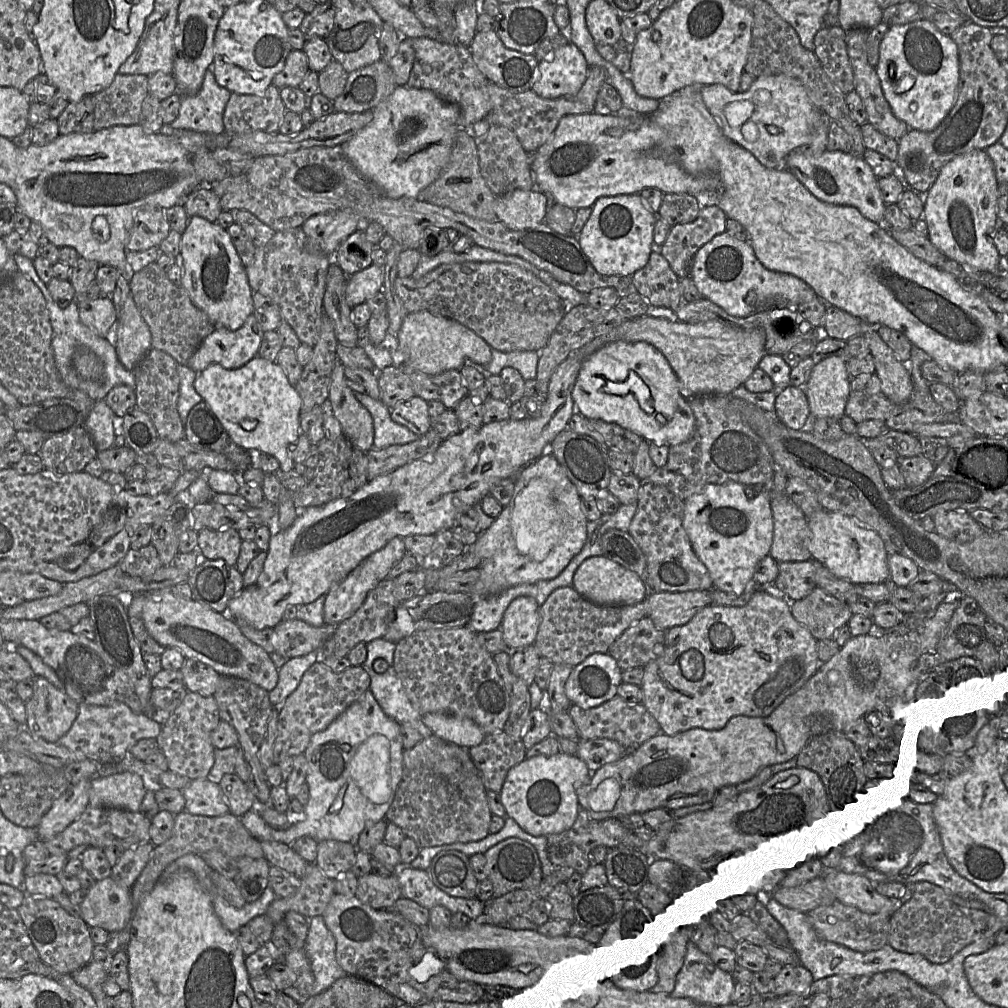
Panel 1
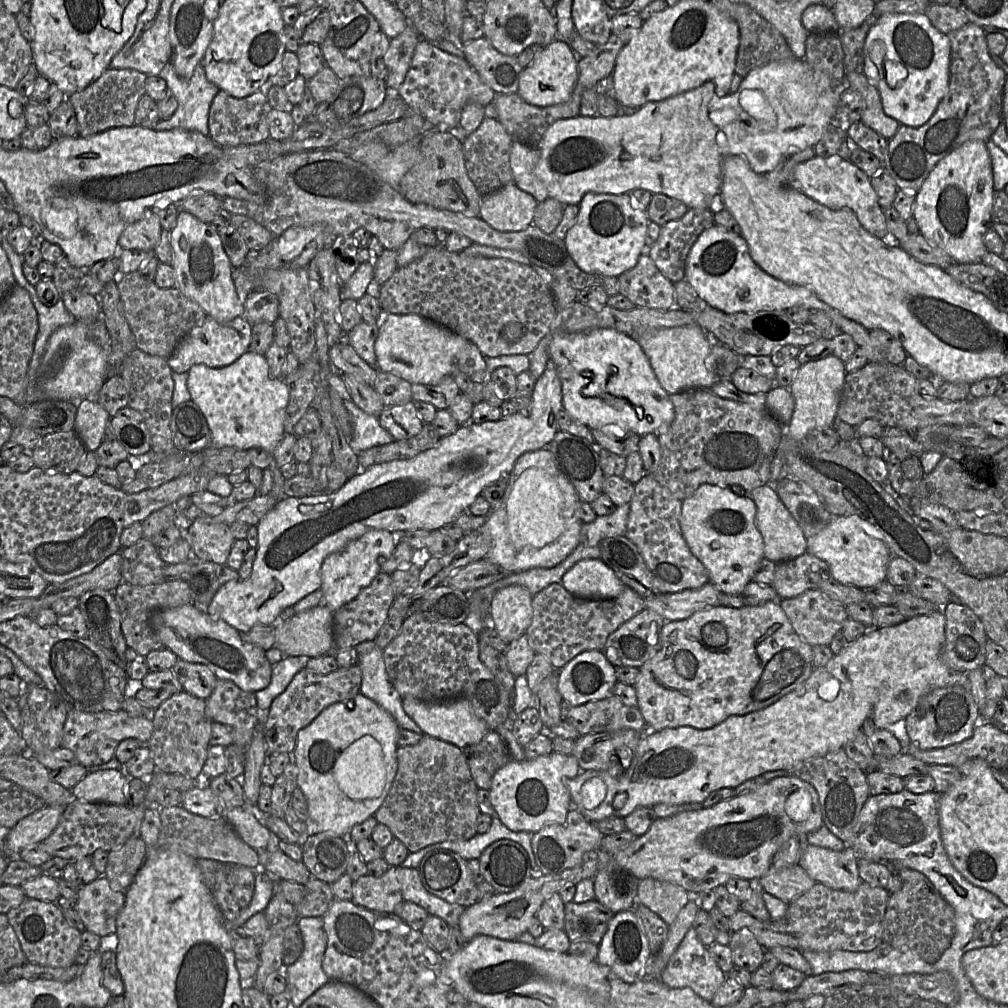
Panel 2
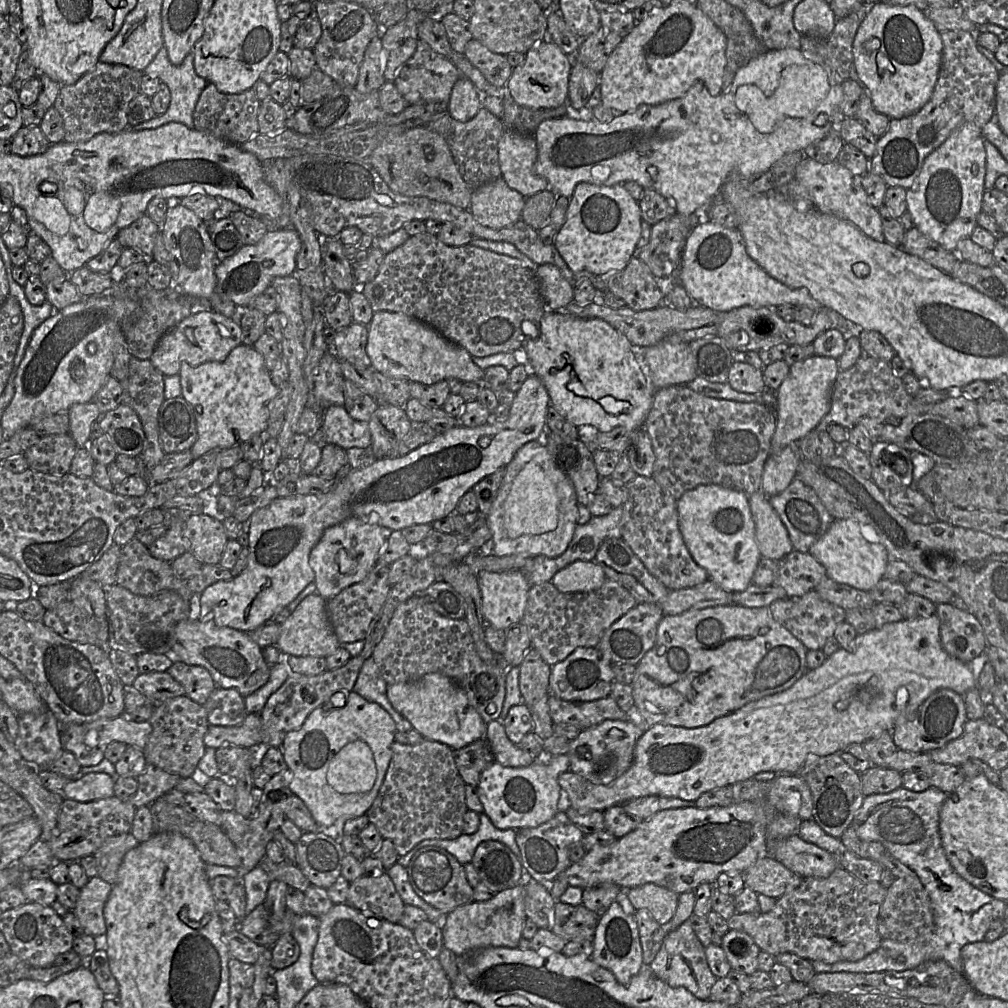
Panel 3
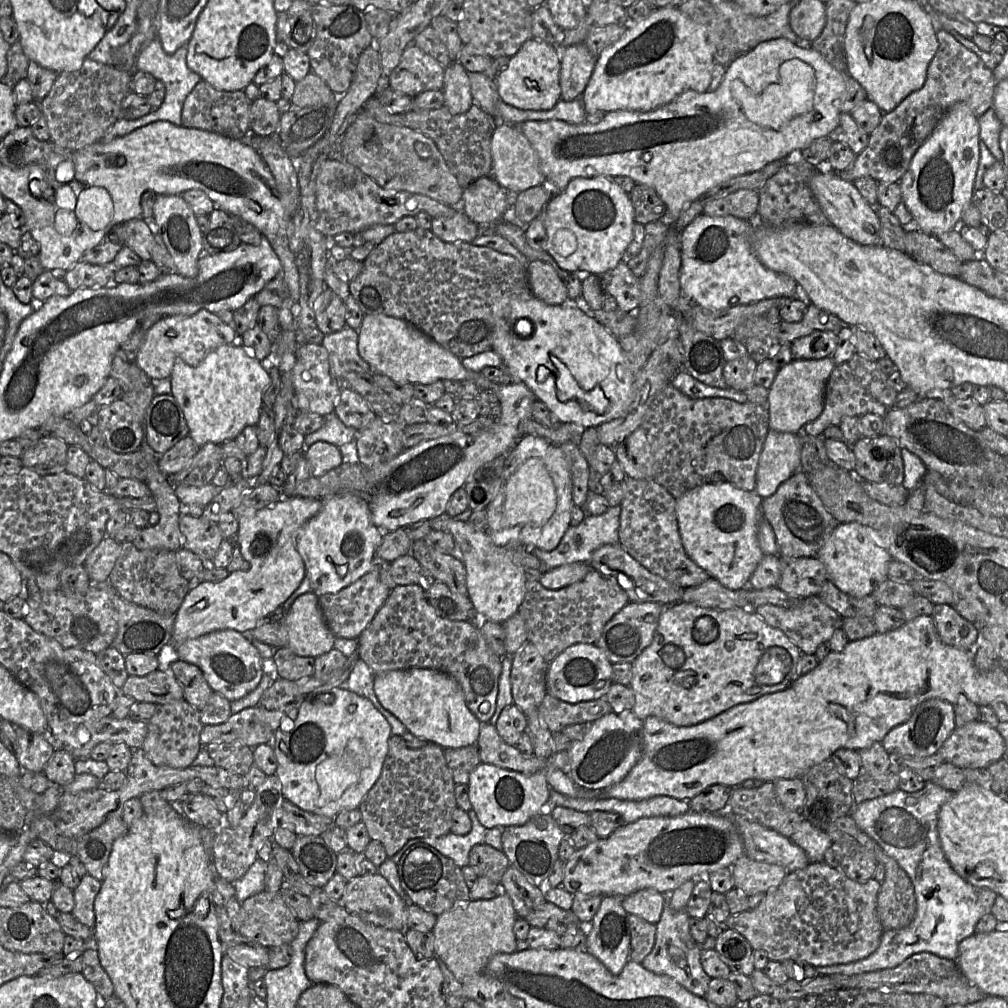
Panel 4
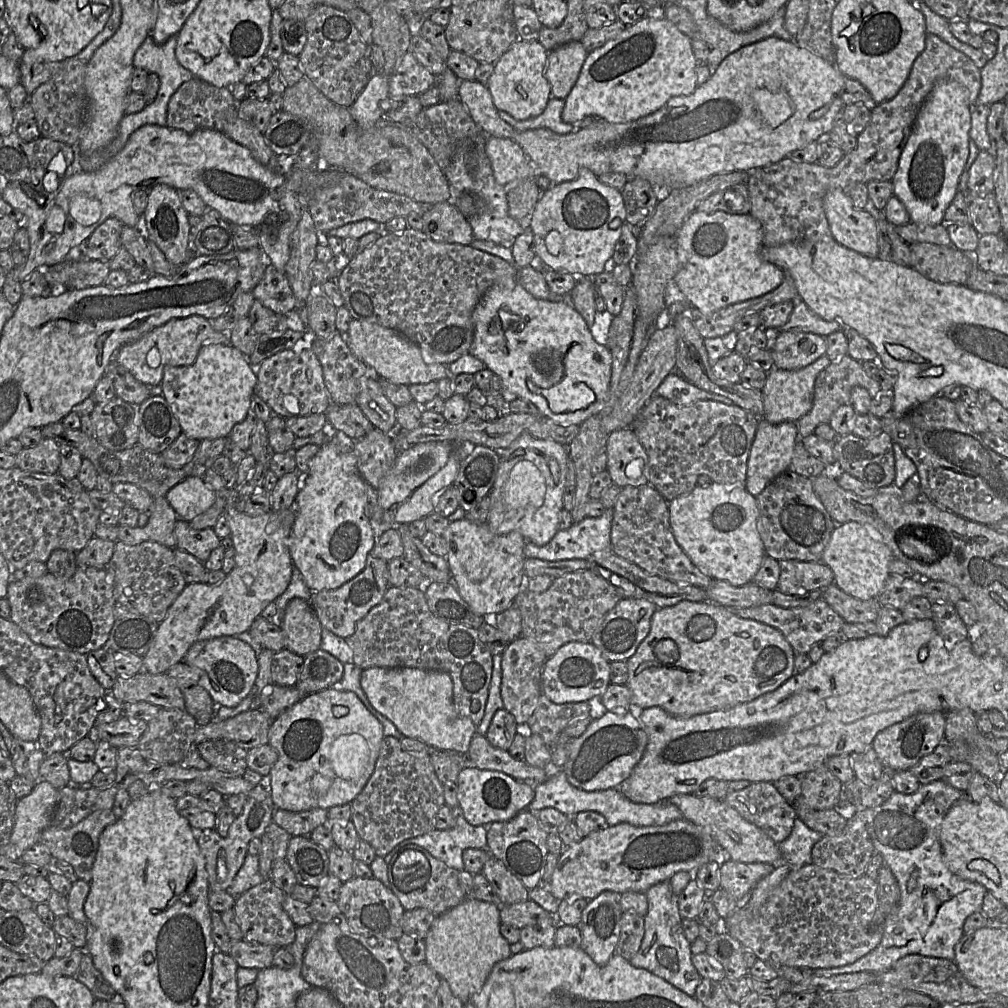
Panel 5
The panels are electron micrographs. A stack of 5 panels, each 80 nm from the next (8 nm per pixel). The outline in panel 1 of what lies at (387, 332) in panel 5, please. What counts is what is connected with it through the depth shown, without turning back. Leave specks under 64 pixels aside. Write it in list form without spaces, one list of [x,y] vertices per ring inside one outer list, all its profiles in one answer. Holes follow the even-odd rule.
[[[428,311],[407,314],[395,339],[390,339],[390,347],[394,366],[403,369],[416,369],[429,375],[440,374],[448,370],[460,370],[466,365],[484,367],[490,362],[493,350],[483,338],[461,323]]]

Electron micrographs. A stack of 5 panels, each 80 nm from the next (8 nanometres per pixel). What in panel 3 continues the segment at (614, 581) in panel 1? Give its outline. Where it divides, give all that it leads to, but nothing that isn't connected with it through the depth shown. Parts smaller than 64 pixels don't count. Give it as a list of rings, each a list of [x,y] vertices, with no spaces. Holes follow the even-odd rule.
[[[575,561],[558,571],[551,583],[562,593],[590,592],[606,581],[602,567],[594,561]]]

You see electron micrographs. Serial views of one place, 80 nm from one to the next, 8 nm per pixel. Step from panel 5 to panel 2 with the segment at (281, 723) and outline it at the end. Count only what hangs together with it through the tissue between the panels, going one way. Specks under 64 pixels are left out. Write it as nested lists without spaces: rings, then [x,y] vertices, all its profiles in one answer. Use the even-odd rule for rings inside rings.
[[[358,693],[346,702],[326,707],[308,726],[298,732],[297,743],[291,753],[298,769],[297,787],[300,788],[308,806],[305,835],[325,832],[347,837],[351,829],[374,816],[384,802],[398,770],[399,726],[392,715],[376,702]]]

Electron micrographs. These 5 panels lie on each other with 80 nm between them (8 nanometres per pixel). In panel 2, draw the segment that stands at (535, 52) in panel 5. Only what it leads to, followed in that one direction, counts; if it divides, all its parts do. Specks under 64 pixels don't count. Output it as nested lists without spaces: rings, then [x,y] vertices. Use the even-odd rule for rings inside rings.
[[[554,39],[535,55],[533,61],[526,66],[519,77],[517,94],[527,103],[546,107],[564,104],[569,101],[578,81],[578,59],[571,47],[562,40]]]

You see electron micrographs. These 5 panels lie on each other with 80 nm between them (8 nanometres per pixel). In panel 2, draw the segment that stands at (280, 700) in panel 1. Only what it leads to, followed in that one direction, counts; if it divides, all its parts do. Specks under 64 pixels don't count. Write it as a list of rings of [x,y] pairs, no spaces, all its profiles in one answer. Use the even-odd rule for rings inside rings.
[[[286,656],[274,664],[270,684],[255,692],[258,707],[269,710],[273,700],[286,690],[294,676],[306,667],[309,659],[307,656]]]

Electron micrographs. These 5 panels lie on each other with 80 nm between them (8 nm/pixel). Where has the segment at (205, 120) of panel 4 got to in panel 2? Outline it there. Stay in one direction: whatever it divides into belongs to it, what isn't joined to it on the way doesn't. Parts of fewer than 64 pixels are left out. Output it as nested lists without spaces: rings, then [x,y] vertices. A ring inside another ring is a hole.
[[[267,88],[243,98],[236,98],[223,90],[214,97],[208,116],[209,137],[220,146],[253,144],[270,138],[267,115],[272,107],[266,96]]]

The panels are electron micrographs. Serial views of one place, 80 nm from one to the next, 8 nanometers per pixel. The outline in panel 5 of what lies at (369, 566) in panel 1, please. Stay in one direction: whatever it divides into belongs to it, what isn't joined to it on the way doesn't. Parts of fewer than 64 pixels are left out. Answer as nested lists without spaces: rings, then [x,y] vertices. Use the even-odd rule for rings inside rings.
[[[334,440],[320,446],[309,462],[294,508],[296,519],[288,539],[293,566],[300,571],[312,591],[340,587],[365,565],[376,537],[366,514],[365,480],[353,452],[343,452]]]

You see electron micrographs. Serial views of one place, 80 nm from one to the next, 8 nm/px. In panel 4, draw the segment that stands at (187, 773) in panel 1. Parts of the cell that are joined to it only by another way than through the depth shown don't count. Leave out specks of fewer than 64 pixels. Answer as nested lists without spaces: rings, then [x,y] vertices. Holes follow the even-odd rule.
[[[185,699],[157,706],[155,714],[147,722],[147,735],[141,748],[145,756],[158,766],[171,768],[192,766],[202,749],[200,734],[204,725],[200,720],[201,711]]]

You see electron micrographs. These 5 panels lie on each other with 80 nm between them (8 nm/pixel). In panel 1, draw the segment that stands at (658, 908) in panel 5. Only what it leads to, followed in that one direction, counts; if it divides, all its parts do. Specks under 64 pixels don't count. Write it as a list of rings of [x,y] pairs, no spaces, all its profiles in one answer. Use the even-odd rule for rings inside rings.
[[[693,935],[687,944],[683,965],[677,974],[675,987],[670,995],[675,998],[690,998],[703,1007],[716,1007],[732,1003],[731,994],[734,986],[735,980],[732,974],[719,968],[710,954],[701,950]]]

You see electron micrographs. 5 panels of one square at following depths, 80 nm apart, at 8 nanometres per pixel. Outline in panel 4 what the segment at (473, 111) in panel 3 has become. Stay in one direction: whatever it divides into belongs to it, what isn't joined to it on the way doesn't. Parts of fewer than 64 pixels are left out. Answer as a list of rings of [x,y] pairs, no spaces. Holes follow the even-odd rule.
[[[457,61],[445,68],[441,91],[444,106],[451,114],[465,113],[474,104],[467,71]]]

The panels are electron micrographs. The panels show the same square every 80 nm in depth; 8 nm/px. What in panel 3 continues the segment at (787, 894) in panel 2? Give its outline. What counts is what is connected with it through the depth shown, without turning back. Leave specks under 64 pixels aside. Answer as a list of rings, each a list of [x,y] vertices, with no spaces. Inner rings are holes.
[[[771,855],[757,860],[742,874],[746,887],[775,899],[796,889],[803,880]]]

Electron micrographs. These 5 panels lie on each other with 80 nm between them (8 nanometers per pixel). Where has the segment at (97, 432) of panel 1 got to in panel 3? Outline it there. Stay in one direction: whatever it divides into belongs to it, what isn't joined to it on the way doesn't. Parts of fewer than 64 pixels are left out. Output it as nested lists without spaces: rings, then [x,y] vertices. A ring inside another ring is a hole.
[[[95,402],[75,404],[69,409],[69,434],[78,447],[87,447],[91,437],[92,425],[103,413]]]

